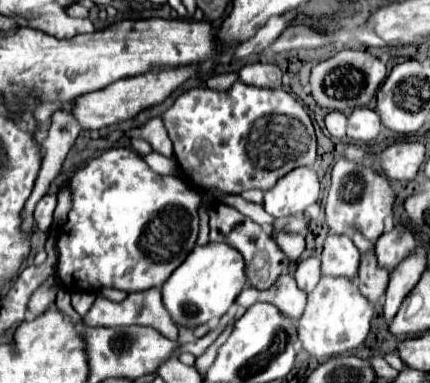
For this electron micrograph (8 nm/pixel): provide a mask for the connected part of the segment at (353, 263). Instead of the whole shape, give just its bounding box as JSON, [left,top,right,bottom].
[321,234,359,278]

